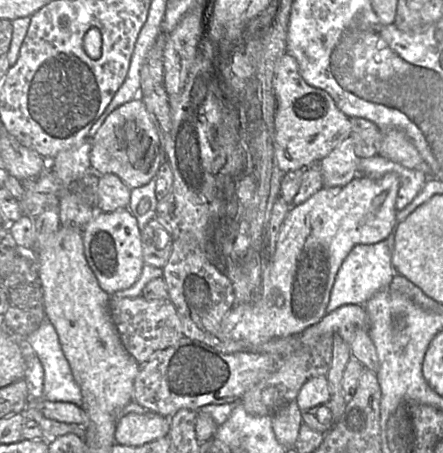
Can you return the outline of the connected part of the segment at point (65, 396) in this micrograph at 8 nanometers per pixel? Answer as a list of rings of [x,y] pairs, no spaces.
[[[45,319],[33,333],[24,339],[25,351],[37,356],[44,370],[43,399],[51,402],[70,402],[81,407],[82,394],[74,380],[70,365],[62,351],[55,328]]]

